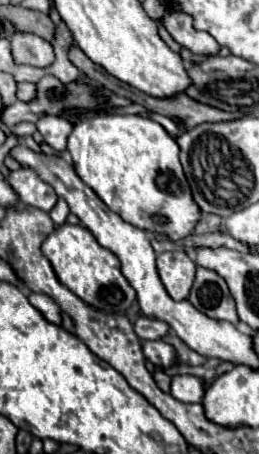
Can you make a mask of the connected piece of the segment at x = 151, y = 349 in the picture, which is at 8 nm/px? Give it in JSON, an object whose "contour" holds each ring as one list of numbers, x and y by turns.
{"contour":[[162,339,142,341,142,353,156,367,170,367,170,365,174,365,174,359,176,359,174,349,168,343,164,343]]}

